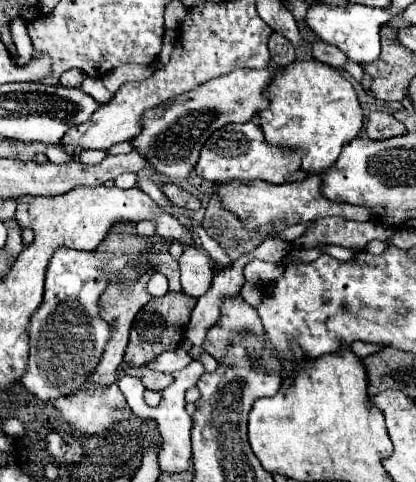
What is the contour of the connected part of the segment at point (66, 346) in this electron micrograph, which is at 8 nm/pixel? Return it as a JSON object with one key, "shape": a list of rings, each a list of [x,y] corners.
{"shape":[[[61,248],[53,254],[43,304],[29,318],[29,360],[21,384],[39,400],[53,402],[81,388],[95,370],[105,344],[109,342],[109,326],[99,316],[99,296],[109,286],[105,272],[119,272],[127,258],[107,256],[97,250],[79,252]]]}

